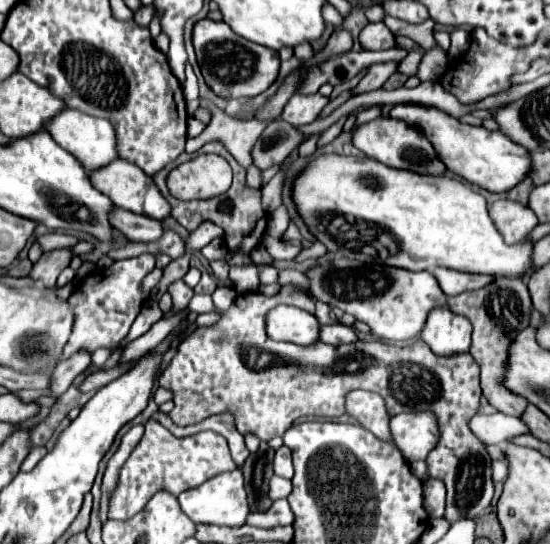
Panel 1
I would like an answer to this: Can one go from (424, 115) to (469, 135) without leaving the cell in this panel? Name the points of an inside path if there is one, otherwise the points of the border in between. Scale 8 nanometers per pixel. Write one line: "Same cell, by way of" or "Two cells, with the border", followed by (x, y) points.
Same cell, by way of (446, 132)

